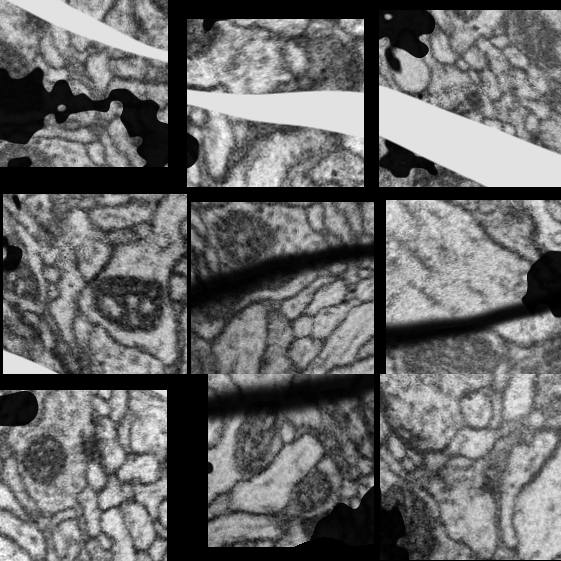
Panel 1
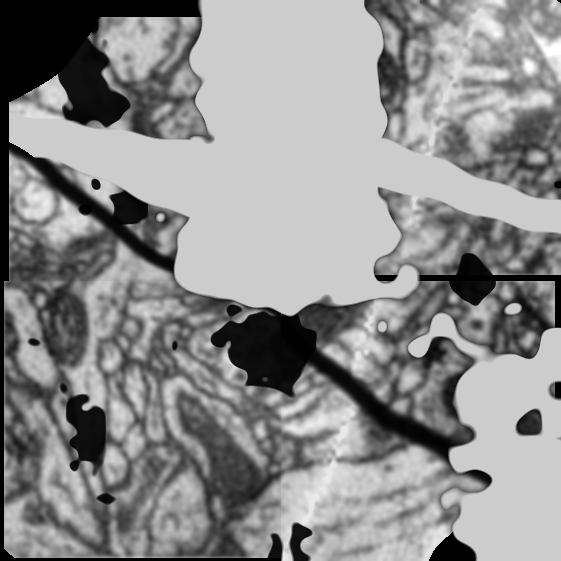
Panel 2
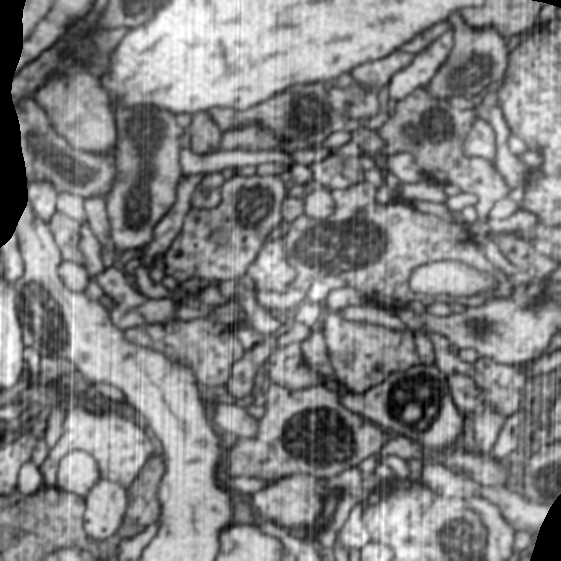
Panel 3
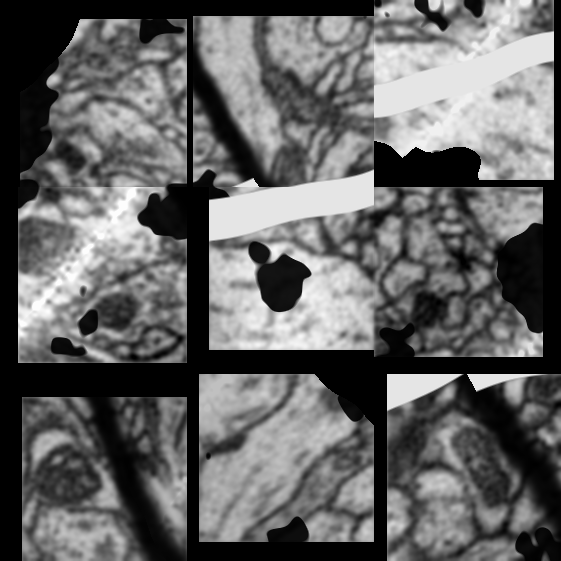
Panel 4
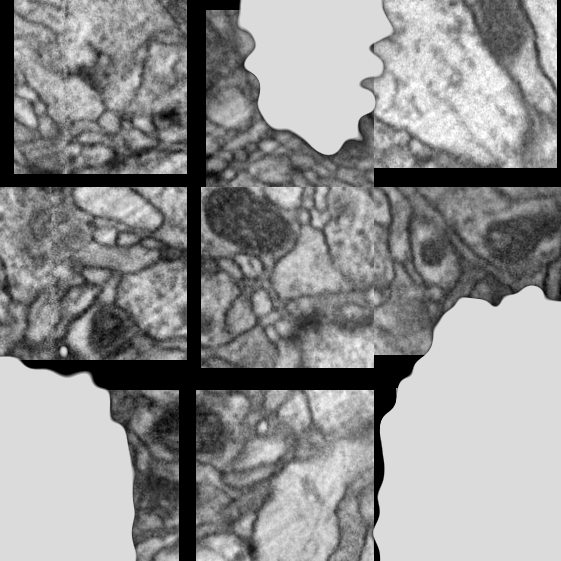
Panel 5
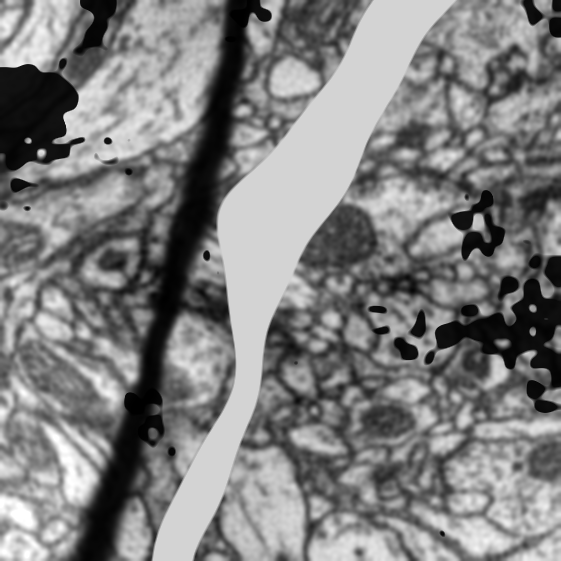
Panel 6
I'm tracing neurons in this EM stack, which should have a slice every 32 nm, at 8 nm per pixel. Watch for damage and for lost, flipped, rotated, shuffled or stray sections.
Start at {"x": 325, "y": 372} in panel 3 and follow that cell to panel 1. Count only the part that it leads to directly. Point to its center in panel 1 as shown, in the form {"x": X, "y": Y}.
{"x": 121, "y": 22}

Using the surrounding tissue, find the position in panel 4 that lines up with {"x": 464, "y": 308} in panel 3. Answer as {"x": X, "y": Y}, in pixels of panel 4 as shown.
{"x": 153, "y": 174}

